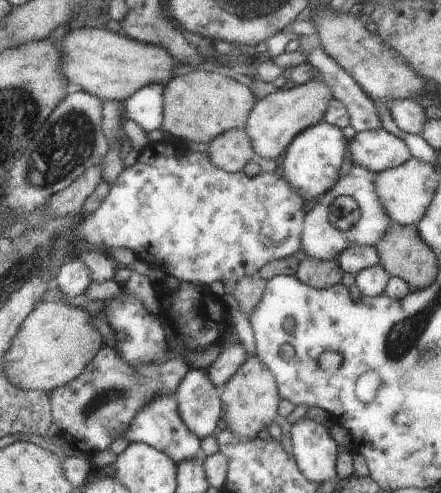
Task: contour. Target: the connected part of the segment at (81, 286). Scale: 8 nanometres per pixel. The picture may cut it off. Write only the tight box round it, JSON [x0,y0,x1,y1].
[53,257,92,297]

